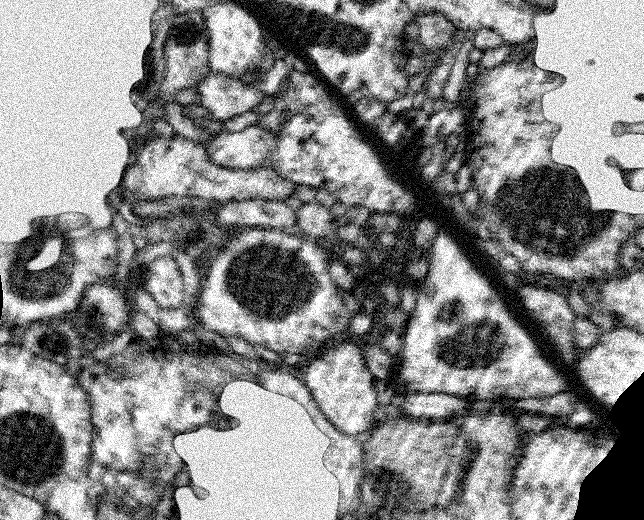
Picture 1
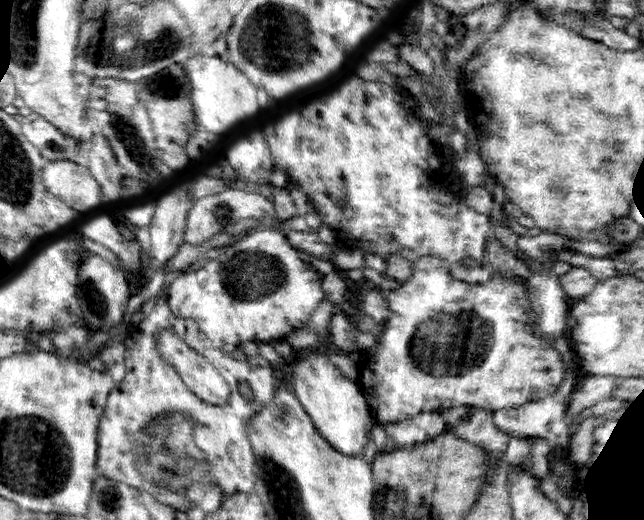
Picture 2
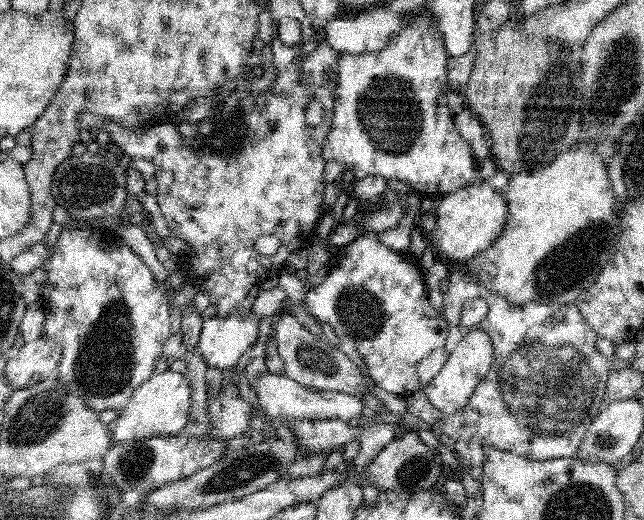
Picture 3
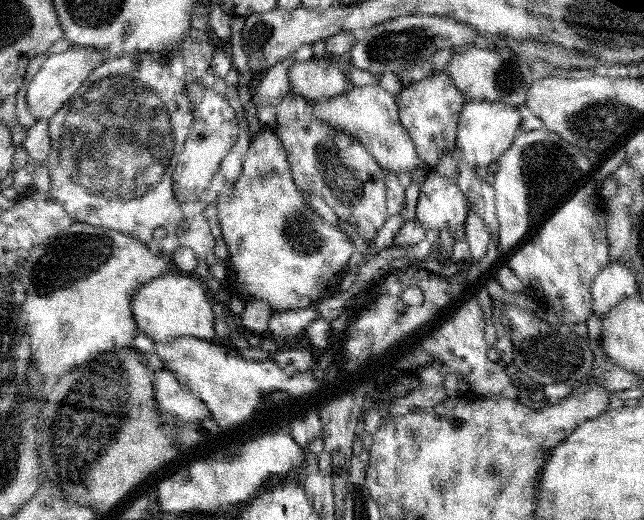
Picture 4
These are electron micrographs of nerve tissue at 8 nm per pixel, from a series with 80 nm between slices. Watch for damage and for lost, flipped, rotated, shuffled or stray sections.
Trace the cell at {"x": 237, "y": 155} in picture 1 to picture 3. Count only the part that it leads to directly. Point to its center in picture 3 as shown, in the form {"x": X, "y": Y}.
{"x": 223, "y": 340}

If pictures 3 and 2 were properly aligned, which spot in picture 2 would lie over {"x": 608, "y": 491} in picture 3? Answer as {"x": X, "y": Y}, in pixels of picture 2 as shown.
{"x": 53, "y": 494}

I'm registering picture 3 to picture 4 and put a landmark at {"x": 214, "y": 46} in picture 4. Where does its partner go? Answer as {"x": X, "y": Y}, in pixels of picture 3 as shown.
{"x": 457, "y": 466}

